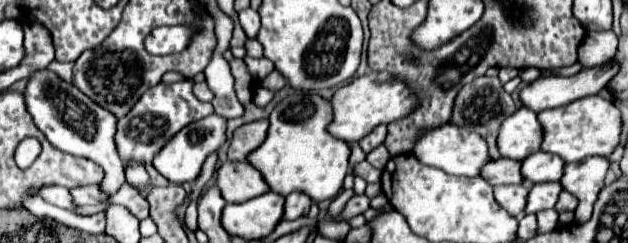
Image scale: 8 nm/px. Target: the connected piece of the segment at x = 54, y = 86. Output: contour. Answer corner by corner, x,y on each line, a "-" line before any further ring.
49,70
35,72
29,78
29,84
25,90
25,102
27,102
27,110
31,112
35,120
35,126
45,134
45,138
61,152
83,156
99,164
105,170
105,176
101,182
102,191
109,196
115,194
125,182
123,164
117,154
117,146
113,140
109,140
109,136
115,136
117,118
113,118
105,108
97,106
73,84
63,82
55,72
49,72

